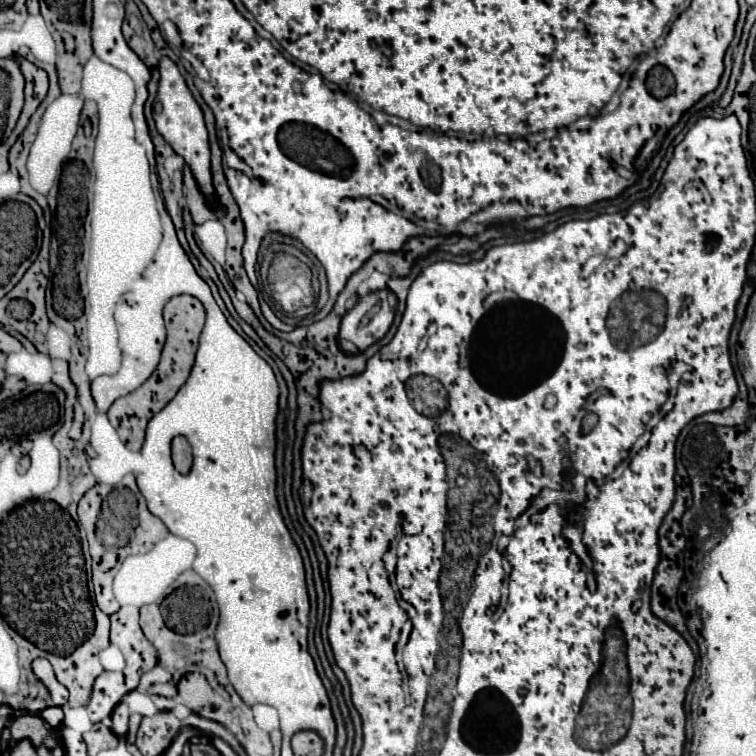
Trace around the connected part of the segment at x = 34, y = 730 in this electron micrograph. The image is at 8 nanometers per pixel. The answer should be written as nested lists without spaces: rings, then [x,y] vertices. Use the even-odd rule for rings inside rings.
[[[33,713],[19,715],[11,723],[11,737],[13,737],[13,741],[29,739],[35,747],[41,745],[41,741],[43,741],[47,731],[49,731],[47,723],[39,715],[33,715]]]

